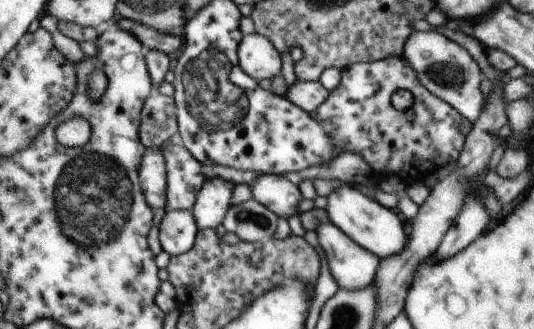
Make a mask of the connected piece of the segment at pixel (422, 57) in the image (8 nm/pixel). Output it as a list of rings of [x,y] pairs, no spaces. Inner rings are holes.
[[[434,30],[414,31],[406,41],[401,56],[406,58],[415,73],[418,73],[419,81],[429,93],[452,105],[471,125],[477,121],[486,100],[481,91],[483,74],[465,48]]]

